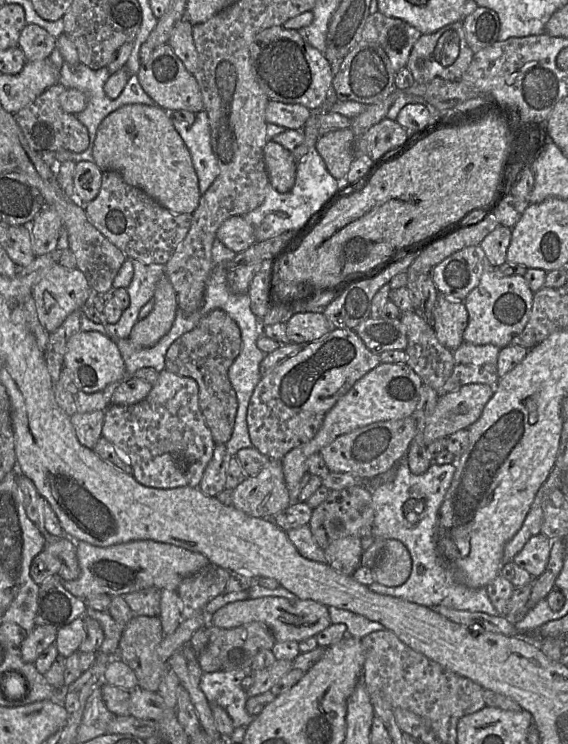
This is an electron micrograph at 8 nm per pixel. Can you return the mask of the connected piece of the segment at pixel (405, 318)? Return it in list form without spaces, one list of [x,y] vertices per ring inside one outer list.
[[[418,311],[401,312],[399,319],[404,324],[407,334],[406,364],[421,378],[424,385],[433,388],[441,397],[445,394],[444,384],[453,370],[453,352],[438,341],[432,326]]]

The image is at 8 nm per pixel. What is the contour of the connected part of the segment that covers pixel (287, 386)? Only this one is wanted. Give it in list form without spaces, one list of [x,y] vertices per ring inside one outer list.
[[[334,329],[320,340],[305,344],[296,355],[263,374],[255,387],[246,416],[253,448],[270,460],[281,460],[292,449],[310,441],[336,402],[380,363],[379,354],[371,352],[353,329]]]

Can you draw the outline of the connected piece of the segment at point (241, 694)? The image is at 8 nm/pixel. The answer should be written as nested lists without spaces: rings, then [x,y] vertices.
[[[245,669],[204,672],[200,680],[200,689],[206,695],[210,706],[224,708],[235,728],[247,727],[255,717],[246,711],[245,705],[249,697],[241,686],[242,680],[248,674],[249,671]]]

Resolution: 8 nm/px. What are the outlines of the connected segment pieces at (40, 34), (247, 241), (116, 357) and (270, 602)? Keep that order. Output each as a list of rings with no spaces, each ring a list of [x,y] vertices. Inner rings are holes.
[[[27,24],[20,34],[18,47],[26,61],[45,60],[56,48],[56,39],[38,25]]]
[[[243,215],[226,219],[217,229],[216,239],[235,253],[247,250],[256,242],[254,227]]]
[[[79,331],[70,337],[64,355],[63,368],[66,368],[79,391],[91,394],[103,390],[116,381],[127,381],[126,367],[116,343],[97,331]]]
[[[258,597],[230,602],[215,611],[210,619],[213,626],[225,629],[236,628],[254,621],[267,625],[276,642],[301,642],[315,637],[332,624],[328,606],[309,599],[284,597]]]

